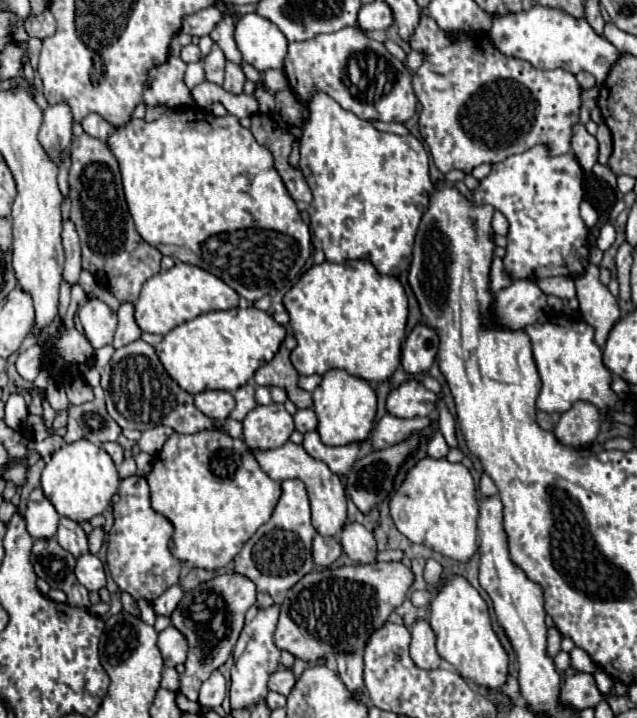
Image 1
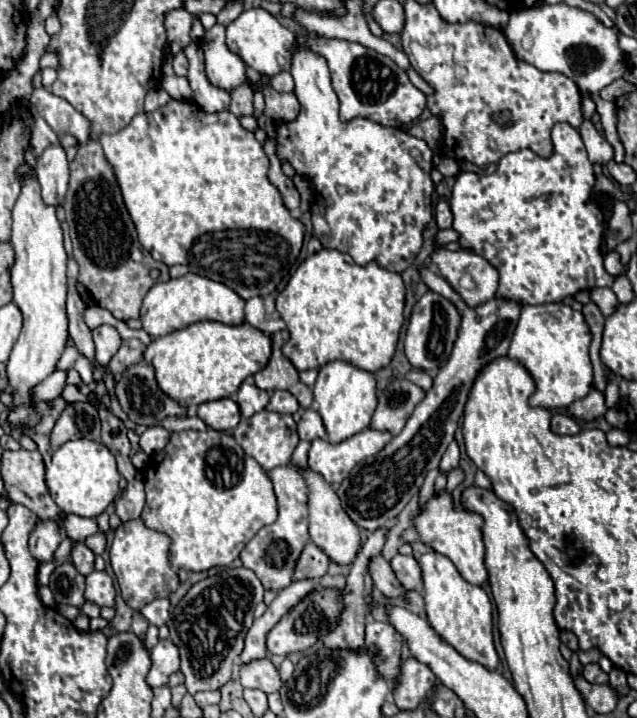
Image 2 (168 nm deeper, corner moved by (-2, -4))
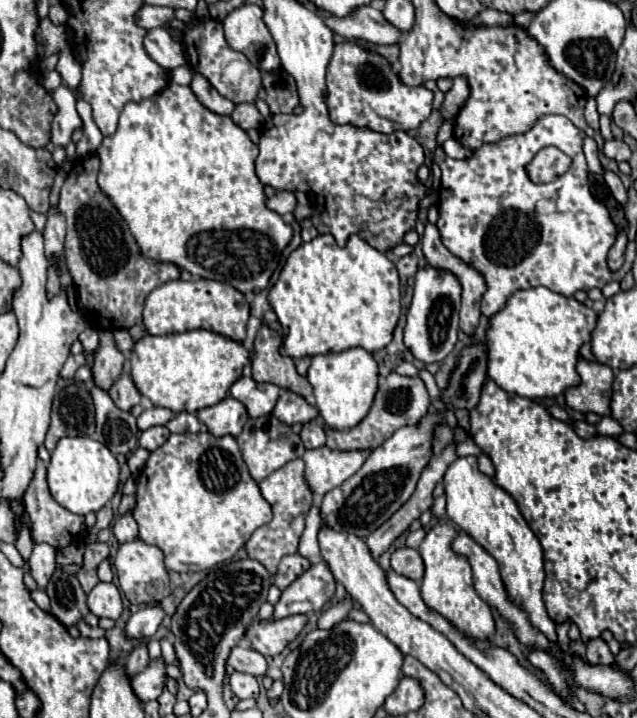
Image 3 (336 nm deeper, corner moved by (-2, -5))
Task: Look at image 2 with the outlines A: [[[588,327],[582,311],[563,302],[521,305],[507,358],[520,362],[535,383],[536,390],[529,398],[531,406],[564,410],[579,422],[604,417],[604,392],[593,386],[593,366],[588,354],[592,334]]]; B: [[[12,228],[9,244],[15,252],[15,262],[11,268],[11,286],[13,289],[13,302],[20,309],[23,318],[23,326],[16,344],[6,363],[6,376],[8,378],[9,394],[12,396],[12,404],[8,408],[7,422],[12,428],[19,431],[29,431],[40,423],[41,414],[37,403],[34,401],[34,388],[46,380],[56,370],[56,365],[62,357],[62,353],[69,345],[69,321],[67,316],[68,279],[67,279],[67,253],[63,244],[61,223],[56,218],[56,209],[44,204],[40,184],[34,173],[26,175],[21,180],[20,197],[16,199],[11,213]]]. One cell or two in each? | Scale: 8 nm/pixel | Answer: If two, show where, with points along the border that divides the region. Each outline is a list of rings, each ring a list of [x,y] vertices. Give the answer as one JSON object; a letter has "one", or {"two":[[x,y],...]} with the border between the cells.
{"A":{"two":[[592,384],[587,394],[574,400],[566,410]]},"B":"one"}

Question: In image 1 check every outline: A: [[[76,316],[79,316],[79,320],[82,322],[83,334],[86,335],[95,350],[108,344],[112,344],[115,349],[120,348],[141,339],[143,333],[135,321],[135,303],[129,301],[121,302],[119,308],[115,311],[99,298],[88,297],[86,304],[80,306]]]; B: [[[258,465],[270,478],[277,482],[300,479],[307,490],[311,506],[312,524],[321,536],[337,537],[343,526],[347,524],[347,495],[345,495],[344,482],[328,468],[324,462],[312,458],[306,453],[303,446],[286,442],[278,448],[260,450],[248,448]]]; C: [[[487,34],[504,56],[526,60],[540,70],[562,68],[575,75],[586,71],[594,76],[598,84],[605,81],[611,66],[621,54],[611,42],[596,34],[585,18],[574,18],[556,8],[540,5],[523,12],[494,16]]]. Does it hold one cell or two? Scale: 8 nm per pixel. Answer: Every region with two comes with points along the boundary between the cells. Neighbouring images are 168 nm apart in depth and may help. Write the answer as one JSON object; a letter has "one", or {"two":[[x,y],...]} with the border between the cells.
{"A":{"two":[[117,311],[117,322],[111,343]]},"B":"one","C":"one"}

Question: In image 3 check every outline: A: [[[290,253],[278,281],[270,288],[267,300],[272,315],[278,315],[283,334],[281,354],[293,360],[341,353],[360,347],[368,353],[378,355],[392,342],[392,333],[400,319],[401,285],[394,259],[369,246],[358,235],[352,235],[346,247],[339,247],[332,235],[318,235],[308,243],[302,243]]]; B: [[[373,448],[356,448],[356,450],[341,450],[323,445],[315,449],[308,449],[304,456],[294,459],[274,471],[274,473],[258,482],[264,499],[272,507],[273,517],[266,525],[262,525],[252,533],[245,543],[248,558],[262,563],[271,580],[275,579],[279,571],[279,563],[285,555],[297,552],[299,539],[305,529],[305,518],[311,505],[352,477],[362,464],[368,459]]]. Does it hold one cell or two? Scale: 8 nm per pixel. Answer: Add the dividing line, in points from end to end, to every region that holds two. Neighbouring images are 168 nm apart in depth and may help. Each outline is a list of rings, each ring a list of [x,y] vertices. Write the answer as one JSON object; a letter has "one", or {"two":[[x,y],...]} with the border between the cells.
{"A":"one","B":{"two":[[300,458],[304,463],[304,481],[316,498]]}}

